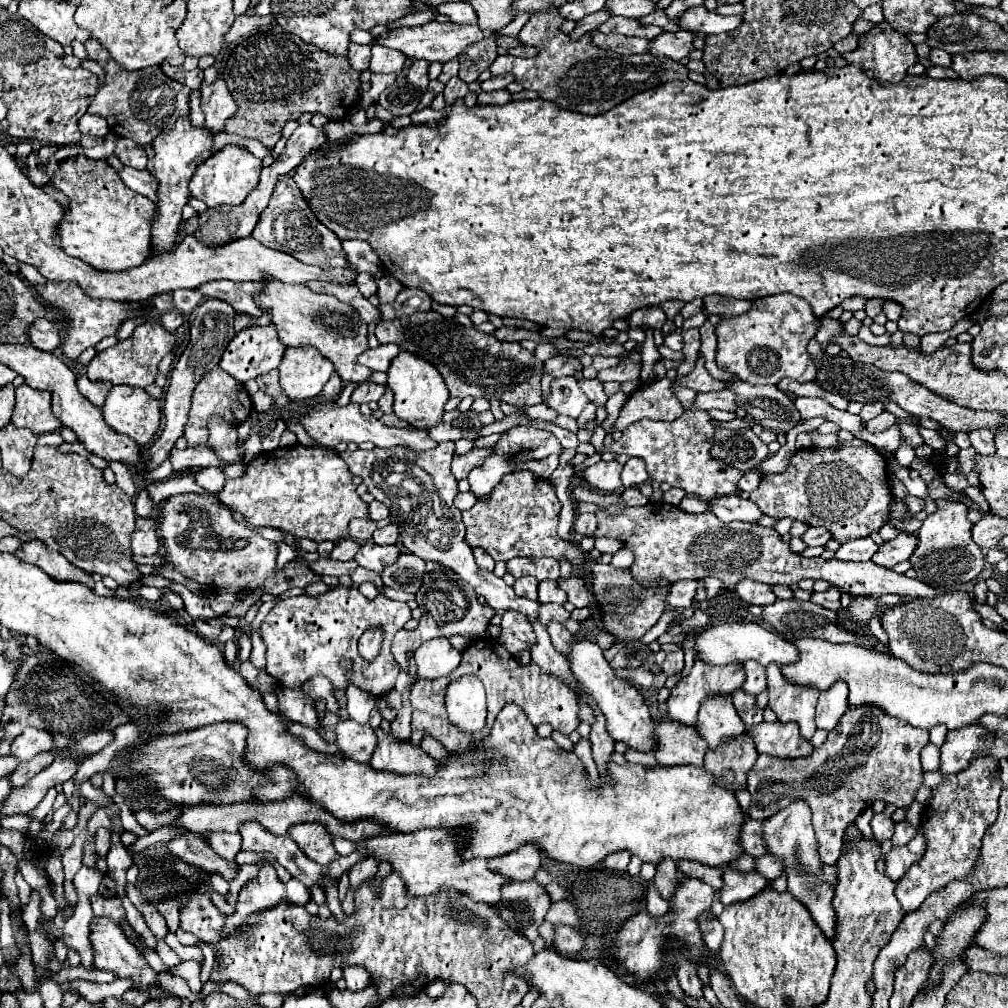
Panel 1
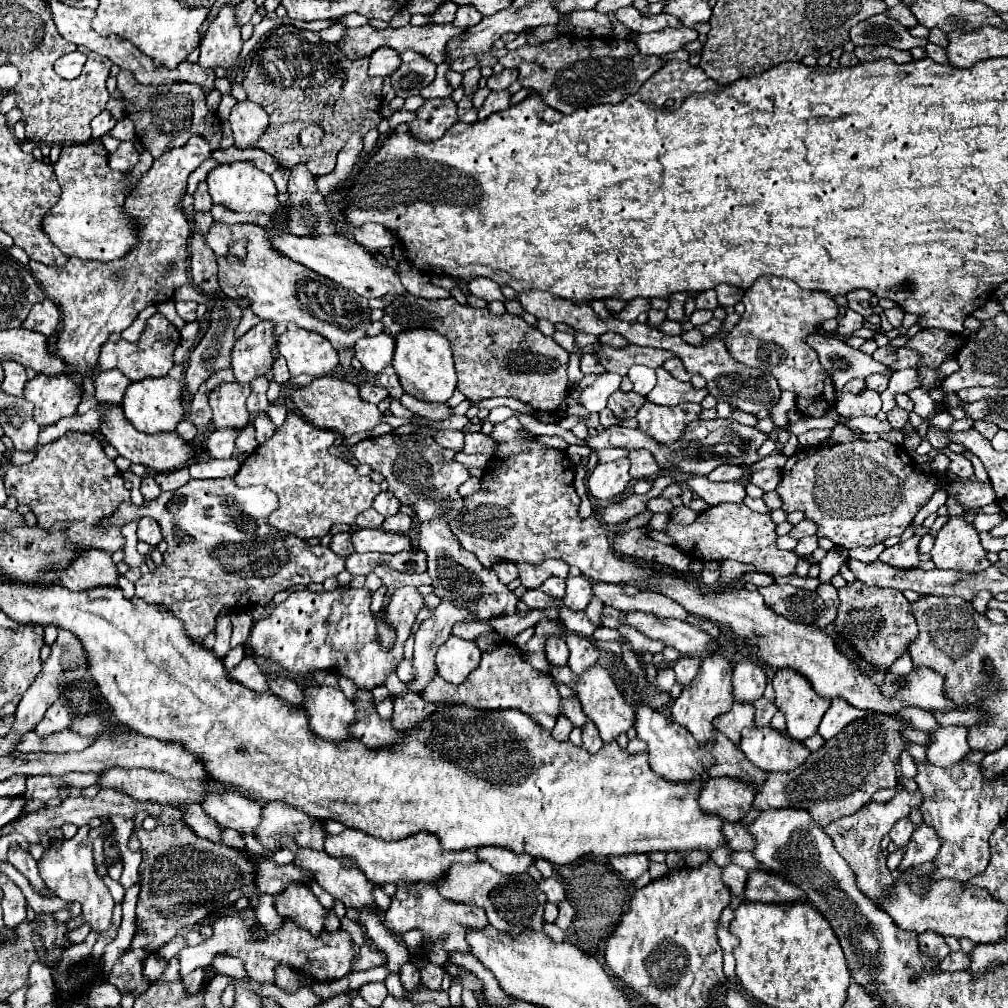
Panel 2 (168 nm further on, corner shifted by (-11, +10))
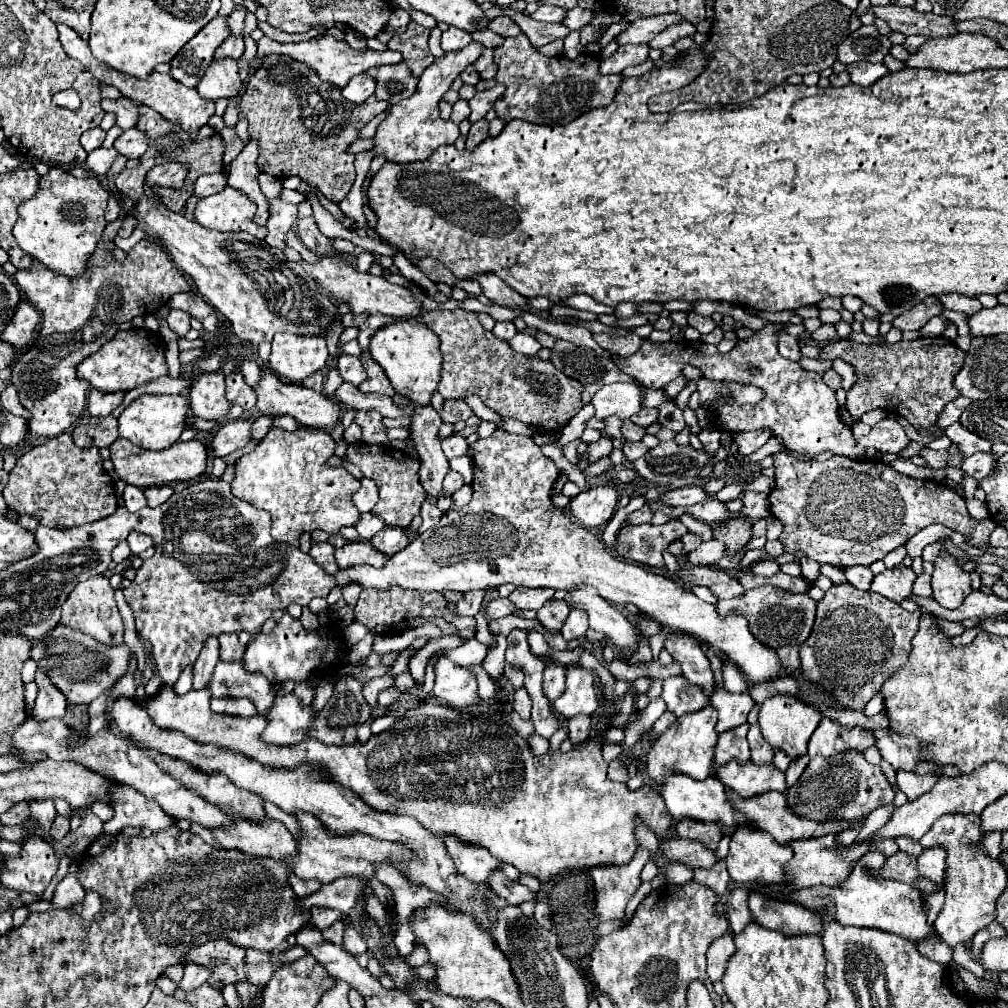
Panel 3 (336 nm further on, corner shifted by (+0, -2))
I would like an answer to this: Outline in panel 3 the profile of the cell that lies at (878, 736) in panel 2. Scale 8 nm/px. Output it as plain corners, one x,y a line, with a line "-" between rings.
863,753
813,757
799,781
787,791
787,801
799,817
807,819
863,819
873,809
891,803
895,797
891,785
877,765
869,765

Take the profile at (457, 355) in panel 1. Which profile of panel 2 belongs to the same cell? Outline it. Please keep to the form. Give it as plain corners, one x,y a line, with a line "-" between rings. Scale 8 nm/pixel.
404,295
394,299
384,309
384,333
396,337
402,331
410,329
432,329
442,333
452,347
456,373
458,373
458,391
462,391
470,401
482,401
490,397
516,397
536,411
556,411
558,403
566,395
566,365
568,351
564,351
552,337
542,335
538,329
532,329
522,317
514,317
504,313
502,317
492,315
488,309
476,309
472,305
460,305
454,297
428,301
414,295

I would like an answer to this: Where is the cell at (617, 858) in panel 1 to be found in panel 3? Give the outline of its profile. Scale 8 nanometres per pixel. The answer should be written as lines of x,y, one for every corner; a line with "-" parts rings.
637,849
627,865
591,867
597,921
619,921
625,917
627,901
641,885
641,869
647,861
649,851

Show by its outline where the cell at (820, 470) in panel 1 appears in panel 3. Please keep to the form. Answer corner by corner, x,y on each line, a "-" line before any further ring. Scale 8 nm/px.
779,451
773,455
775,459
775,489
769,493
769,505
775,519
783,523
783,533
779,541
785,553
805,553
809,559
833,565
837,569
847,569
853,565
865,565
883,559
889,551
905,545
917,531
925,529
927,525
941,523
951,531
957,531
971,539
971,547
987,551
989,535
997,527
997,523
987,517
983,521
971,519
965,499
959,491
947,487
945,483
937,481
923,481
901,475
893,471
887,463
879,459
867,461
849,461
839,455
827,461
801,461
791,457
787,451

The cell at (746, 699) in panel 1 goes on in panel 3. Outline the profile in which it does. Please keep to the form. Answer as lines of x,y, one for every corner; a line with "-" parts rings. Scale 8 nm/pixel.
751,725
749,733
747,733
747,739
749,739
749,749
751,749
751,761
755,765
767,765
767,763
773,763
773,749
771,745
763,739
761,731
759,731
759,725

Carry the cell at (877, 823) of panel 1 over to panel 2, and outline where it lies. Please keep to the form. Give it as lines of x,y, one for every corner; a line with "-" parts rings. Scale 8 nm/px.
902,818
895,823
889,836
891,841
902,851
906,849
906,843
910,841
910,835
914,831
914,823
909,818

